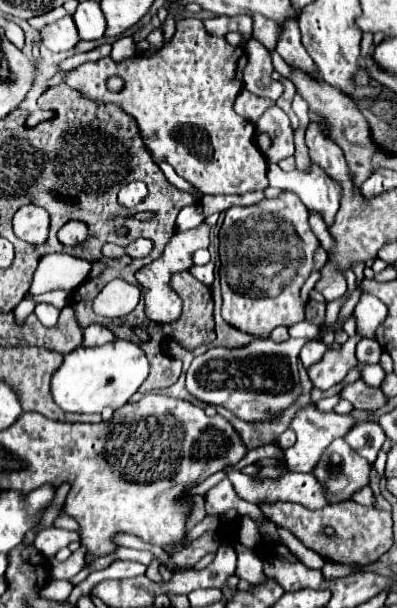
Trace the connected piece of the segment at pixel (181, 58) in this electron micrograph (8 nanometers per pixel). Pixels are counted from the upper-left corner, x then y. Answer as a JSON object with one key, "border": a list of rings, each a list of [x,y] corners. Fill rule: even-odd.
{"border":[[[185,18],[185,20],[181,20],[181,22],[177,24],[177,32],[175,32],[173,40],[167,42],[155,56],[151,56],[151,58],[133,56],[133,58],[129,58],[129,60],[125,60],[125,62],[119,62],[119,64],[111,62],[111,58],[107,56],[107,58],[101,58],[99,62],[87,62],[87,64],[81,64],[77,70],[71,70],[69,76],[65,78],[65,82],[67,82],[71,88],[77,88],[79,92],[85,92],[85,96],[89,96],[93,102],[99,102],[99,104],[115,102],[115,104],[121,106],[125,112],[129,112],[129,114],[137,120],[139,130],[141,130],[141,136],[143,136],[143,140],[145,140],[145,146],[149,148],[153,160],[155,160],[155,162],[167,160],[167,162],[175,168],[175,172],[177,172],[181,178],[185,178],[187,182],[191,182],[191,184],[193,184],[197,190],[201,190],[203,194],[245,194],[245,192],[255,192],[255,190],[263,190],[263,188],[269,186],[269,184],[267,184],[267,162],[265,162],[265,156],[261,154],[261,150],[259,150],[259,148],[255,146],[255,142],[253,142],[255,128],[253,128],[253,124],[251,124],[249,120],[241,118],[241,116],[233,110],[233,102],[235,102],[235,98],[237,98],[237,92],[241,92],[241,88],[243,88],[243,68],[245,68],[245,66],[247,66],[247,54],[245,54],[243,48],[231,46],[227,40],[209,34],[209,32],[205,30],[205,26],[203,26],[201,20]],[[109,76],[121,76],[123,82],[125,82],[123,90],[111,92],[111,90],[107,88],[107,78],[109,78]]]}

